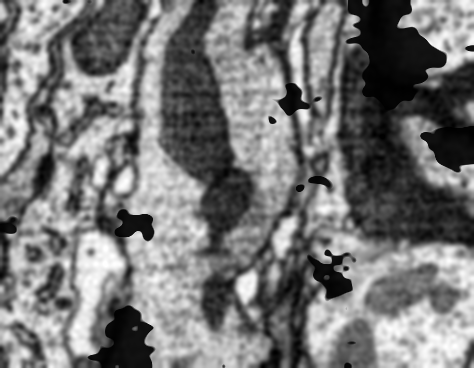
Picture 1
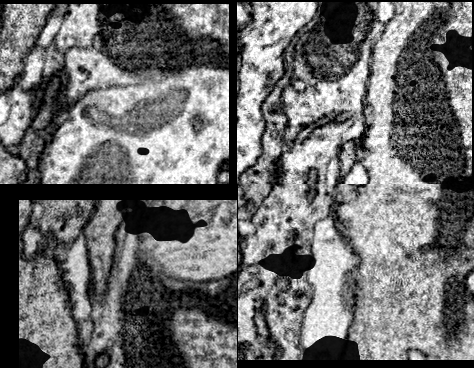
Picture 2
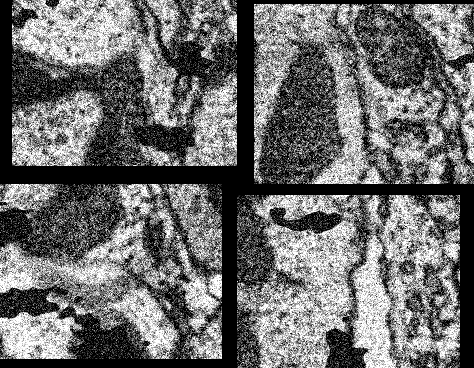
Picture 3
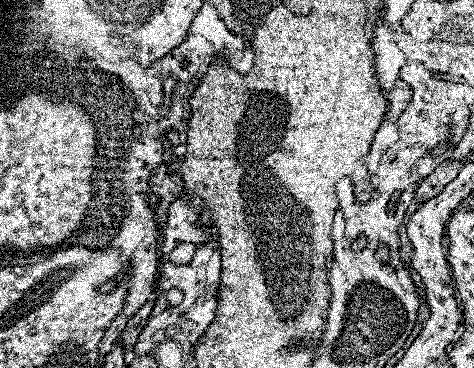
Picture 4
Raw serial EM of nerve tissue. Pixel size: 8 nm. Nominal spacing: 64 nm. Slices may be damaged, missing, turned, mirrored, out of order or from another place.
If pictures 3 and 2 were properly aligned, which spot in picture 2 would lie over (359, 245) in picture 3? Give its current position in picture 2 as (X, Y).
(337, 226)

